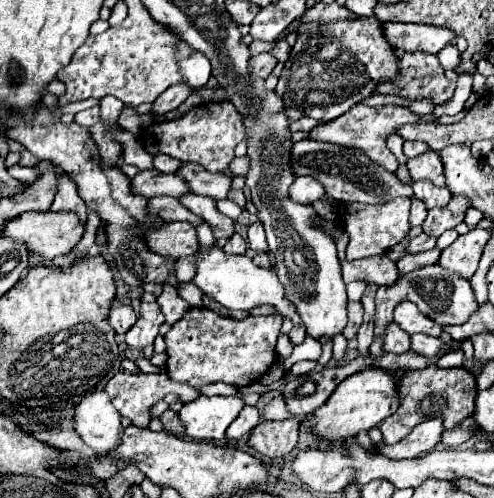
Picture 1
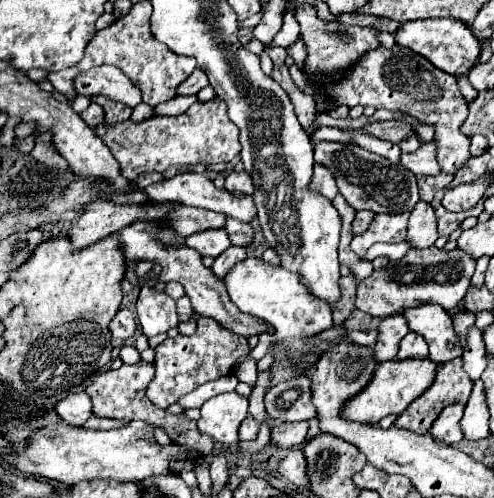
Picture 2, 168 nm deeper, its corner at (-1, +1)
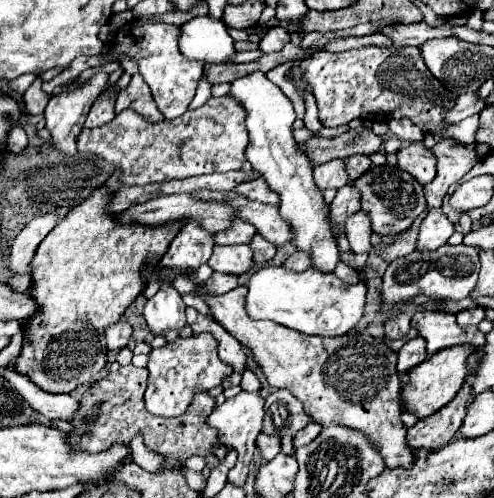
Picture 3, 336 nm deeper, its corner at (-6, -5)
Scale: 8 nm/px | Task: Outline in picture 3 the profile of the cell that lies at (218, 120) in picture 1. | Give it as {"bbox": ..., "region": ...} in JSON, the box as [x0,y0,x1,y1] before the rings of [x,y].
{"bbox":[77,96,247,186],"region":[[[229,96],[209,98],[201,108],[187,110],[175,120],[147,122],[133,110],[123,110],[109,124],[99,128],[83,128],[77,138],[79,152],[91,152],[109,162],[119,172],[123,186],[143,186],[151,182],[165,182],[189,178],[209,172],[241,170],[247,148],[245,110]]]}

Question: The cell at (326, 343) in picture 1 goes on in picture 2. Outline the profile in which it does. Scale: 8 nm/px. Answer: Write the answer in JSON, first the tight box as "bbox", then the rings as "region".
{"bbox":[374,314,410,362],"region":[[[394,314],[390,318],[384,318],[378,326],[378,332],[380,332],[380,336],[378,336],[378,342],[374,344],[374,352],[376,352],[378,362],[394,360],[400,340],[410,332],[406,318],[402,314]]]}

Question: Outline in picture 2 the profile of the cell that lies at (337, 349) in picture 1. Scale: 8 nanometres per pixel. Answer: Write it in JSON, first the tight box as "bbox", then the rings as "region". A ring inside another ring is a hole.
{"bbox":[224,258,334,386],"region":[[[246,258],[242,264],[234,266],[234,272],[224,278],[224,284],[228,288],[230,300],[240,312],[266,320],[276,328],[271,337],[259,339],[259,343],[249,354],[256,361],[268,351],[273,354],[274,362],[270,366],[271,386],[300,375],[302,370],[315,364],[330,345],[327,341],[318,340],[314,344],[310,340],[318,336],[314,334],[332,328],[334,322],[330,306],[324,300],[316,298],[306,284],[302,284],[300,274],[292,274],[282,266],[270,266],[262,258]],[[309,348],[312,348],[311,351]],[[310,353],[314,353],[314,359],[310,359]]]}

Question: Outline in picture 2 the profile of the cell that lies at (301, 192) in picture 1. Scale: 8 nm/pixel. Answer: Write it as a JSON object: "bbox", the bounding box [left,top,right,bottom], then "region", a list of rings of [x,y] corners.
{"bbox":[312,164,338,200],"region":[[[316,164],[316,174],[314,174],[314,180],[312,180],[312,188],[316,192],[322,192],[322,196],[326,196],[328,200],[332,200],[338,194],[334,174],[322,164]]]}

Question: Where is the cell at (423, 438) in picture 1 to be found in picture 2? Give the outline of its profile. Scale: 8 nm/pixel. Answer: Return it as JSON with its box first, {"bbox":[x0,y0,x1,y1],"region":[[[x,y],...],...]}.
{"bbox":[430,402,466,444],"region":[[[460,402],[446,406],[442,410],[442,416],[438,416],[438,420],[434,422],[434,428],[430,430],[430,434],[444,444],[458,444],[464,438],[462,428],[460,428],[464,408],[466,404],[460,404]]]}

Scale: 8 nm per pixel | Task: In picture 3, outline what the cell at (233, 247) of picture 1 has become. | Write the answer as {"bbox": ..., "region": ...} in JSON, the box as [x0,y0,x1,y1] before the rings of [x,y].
{"bbox":[205,272,237,294],"region":[[[213,272],[213,276],[209,280],[205,280],[205,286],[207,286],[207,292],[209,294],[223,294],[223,292],[229,292],[237,286],[237,276],[231,276],[231,274],[219,274],[219,272]]]}

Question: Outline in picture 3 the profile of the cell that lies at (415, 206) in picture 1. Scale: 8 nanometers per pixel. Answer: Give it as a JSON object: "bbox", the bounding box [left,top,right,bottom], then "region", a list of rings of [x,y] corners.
{"bbox":[417,208,455,250],"region":[[[439,208],[429,210],[419,226],[417,250],[435,250],[441,244],[445,244],[453,232],[455,226],[447,220],[447,216]]]}

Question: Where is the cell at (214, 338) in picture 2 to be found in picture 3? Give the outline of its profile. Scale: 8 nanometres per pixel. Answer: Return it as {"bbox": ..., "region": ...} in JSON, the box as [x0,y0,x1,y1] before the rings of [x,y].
{"bbox":[145,332,229,416],"region":[[[203,332],[191,338],[177,338],[163,348],[155,348],[149,352],[149,384],[145,390],[145,408],[155,416],[179,416],[193,402],[193,394],[205,392],[213,386],[219,386],[229,376],[229,366],[223,364],[217,356],[219,344],[217,340]]]}

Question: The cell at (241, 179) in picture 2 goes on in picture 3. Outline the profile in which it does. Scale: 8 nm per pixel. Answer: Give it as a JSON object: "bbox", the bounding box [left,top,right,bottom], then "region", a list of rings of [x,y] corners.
{"bbox":[235,178,279,204],"region":[[[253,178],[253,180],[241,182],[235,188],[235,192],[241,196],[247,196],[251,200],[259,200],[259,202],[267,202],[267,204],[279,204],[279,196],[267,188],[263,178]]]}

